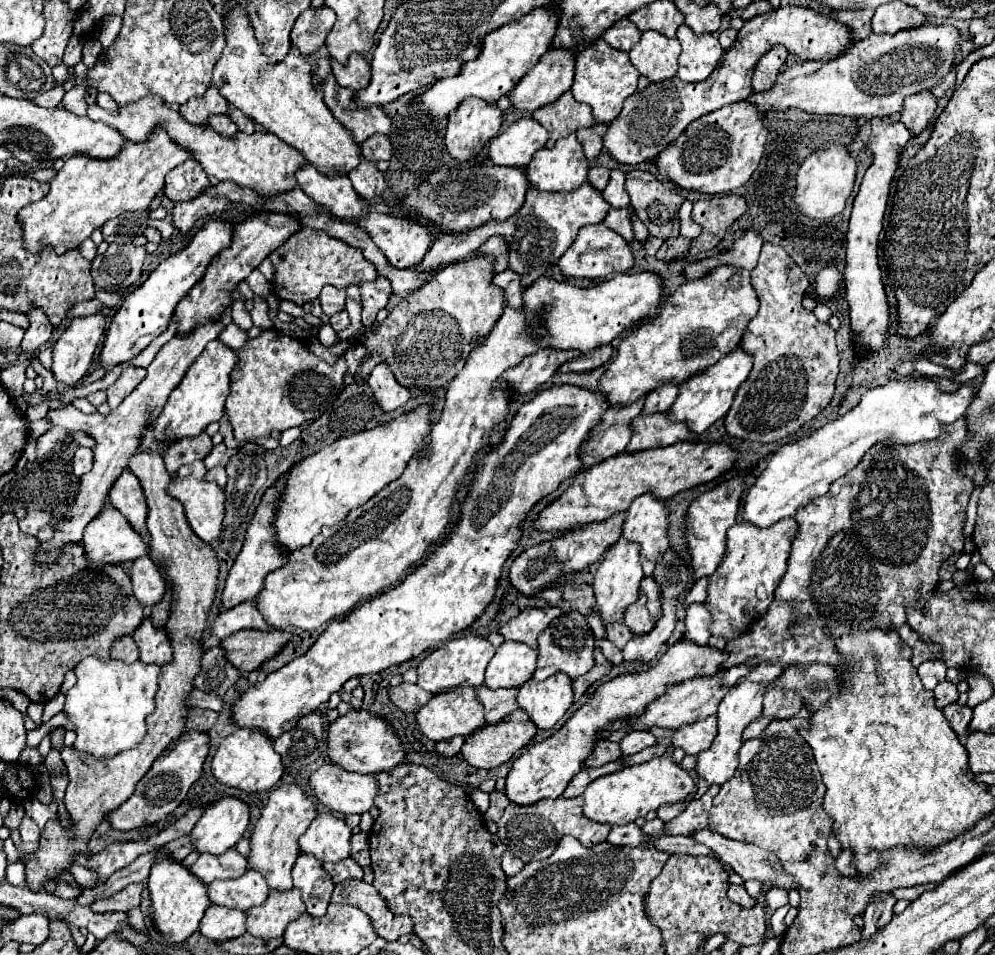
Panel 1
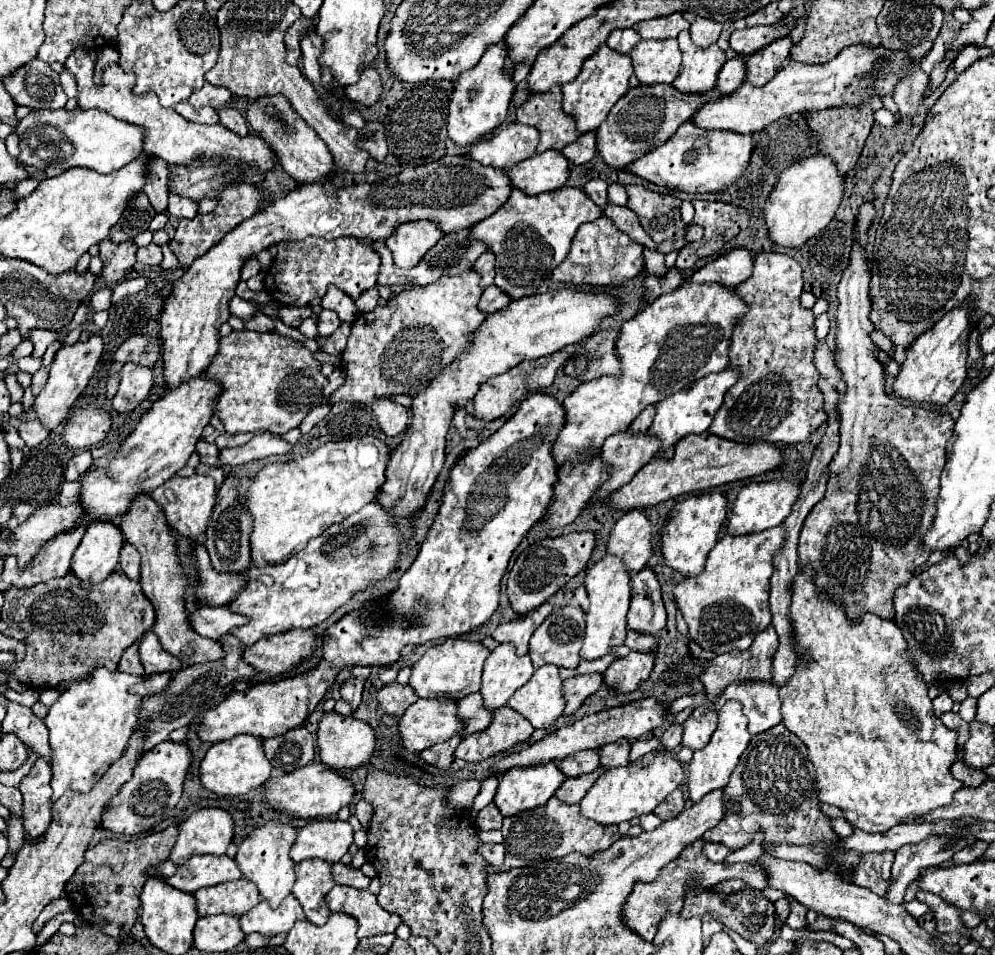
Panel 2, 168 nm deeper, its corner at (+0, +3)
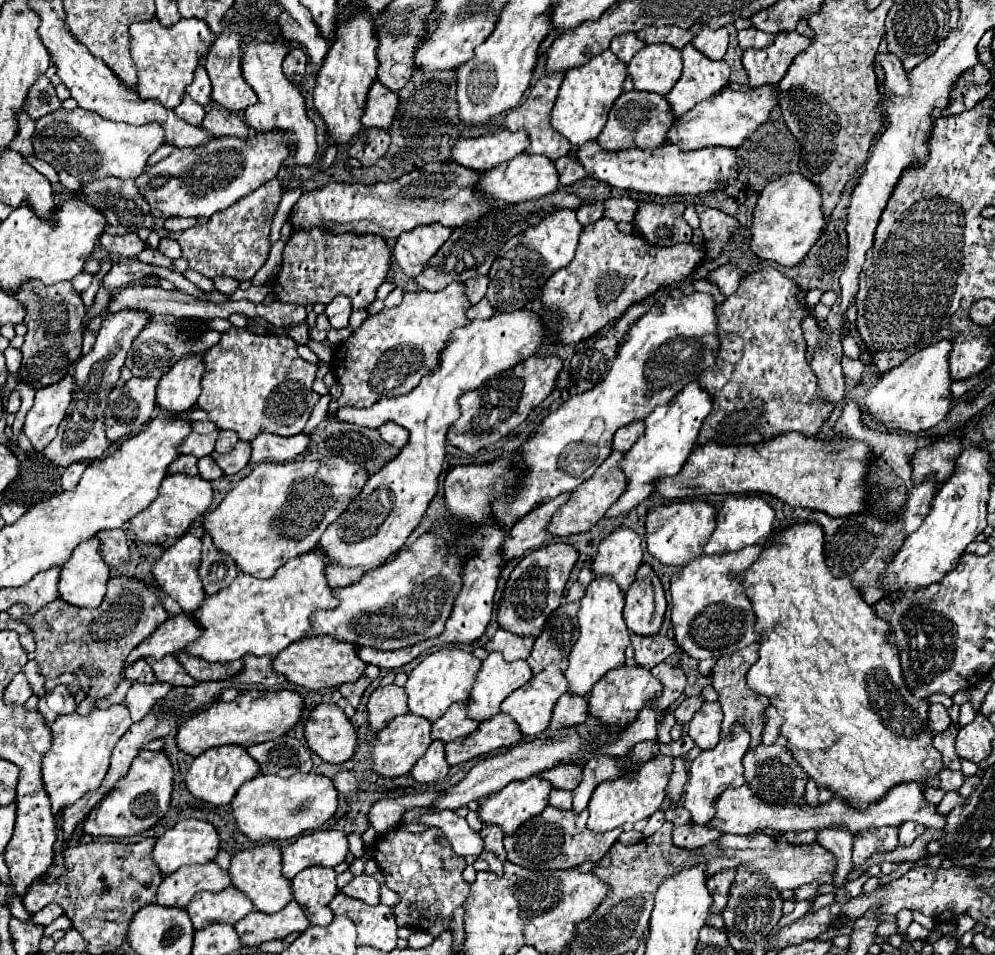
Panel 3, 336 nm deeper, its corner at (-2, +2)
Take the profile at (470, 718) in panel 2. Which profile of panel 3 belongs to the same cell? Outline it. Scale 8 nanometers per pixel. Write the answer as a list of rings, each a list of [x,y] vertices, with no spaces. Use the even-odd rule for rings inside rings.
[[[454,703],[438,721],[432,723],[432,739],[440,739],[444,743],[464,739],[474,733],[478,725],[478,721],[468,717],[468,703]]]

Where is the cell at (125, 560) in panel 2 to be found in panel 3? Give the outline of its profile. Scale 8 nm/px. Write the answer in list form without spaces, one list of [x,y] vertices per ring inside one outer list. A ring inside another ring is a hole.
[[[110,529],[110,531],[100,531],[96,537],[102,541],[102,557],[110,567],[126,565],[130,561],[130,547],[126,533],[122,529]]]

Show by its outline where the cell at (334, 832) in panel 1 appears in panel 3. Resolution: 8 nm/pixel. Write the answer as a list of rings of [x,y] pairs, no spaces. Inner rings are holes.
[[[316,829],[298,837],[282,849],[282,873],[292,879],[296,873],[310,865],[336,867],[348,853],[348,839],[344,831]]]

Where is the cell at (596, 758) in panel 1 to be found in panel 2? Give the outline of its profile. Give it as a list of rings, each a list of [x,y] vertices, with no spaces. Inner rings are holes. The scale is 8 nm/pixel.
[[[584,750],[584,752],[576,752],[564,760],[558,762],[560,772],[566,778],[578,778],[582,774],[594,772],[598,768],[598,750]]]

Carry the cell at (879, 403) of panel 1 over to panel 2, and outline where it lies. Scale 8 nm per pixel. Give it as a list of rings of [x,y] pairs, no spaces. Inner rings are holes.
[[[784,478],[772,482],[750,482],[740,490],[736,502],[732,504],[726,532],[730,536],[744,536],[744,534],[754,534],[754,532],[774,528],[790,514],[792,502],[796,502],[798,496],[800,496],[800,484],[796,478]]]

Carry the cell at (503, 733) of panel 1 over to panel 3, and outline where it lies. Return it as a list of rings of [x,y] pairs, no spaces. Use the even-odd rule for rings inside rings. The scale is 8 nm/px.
[[[498,713],[486,721],[480,723],[480,727],[474,731],[474,735],[468,735],[466,739],[456,739],[446,745],[446,761],[450,765],[466,763],[474,757],[488,755],[502,747],[512,747],[522,741],[522,733],[518,731],[518,725],[510,715]]]

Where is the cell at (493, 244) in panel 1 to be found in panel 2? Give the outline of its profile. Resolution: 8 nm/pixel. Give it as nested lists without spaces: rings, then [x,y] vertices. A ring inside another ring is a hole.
[[[490,250],[484,252],[484,254],[476,260],[474,270],[482,276],[482,280],[480,280],[480,288],[482,288],[482,290],[488,288],[488,286],[492,284],[492,280],[494,280],[494,254],[492,254]]]

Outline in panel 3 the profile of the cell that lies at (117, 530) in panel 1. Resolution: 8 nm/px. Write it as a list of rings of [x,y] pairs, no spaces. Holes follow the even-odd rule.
[[[90,537],[80,543],[62,565],[60,597],[78,607],[98,607],[106,593],[110,567],[100,553],[100,539]]]

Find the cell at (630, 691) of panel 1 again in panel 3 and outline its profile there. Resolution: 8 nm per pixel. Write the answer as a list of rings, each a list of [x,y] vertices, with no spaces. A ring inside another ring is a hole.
[[[540,777],[508,783],[502,791],[492,793],[480,801],[478,813],[484,823],[494,823],[512,835],[526,819],[538,815],[548,805],[550,783]]]

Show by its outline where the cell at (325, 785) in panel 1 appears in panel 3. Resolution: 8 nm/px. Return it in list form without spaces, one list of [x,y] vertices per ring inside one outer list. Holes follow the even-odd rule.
[[[296,773],[288,779],[278,775],[258,775],[238,789],[238,795],[230,805],[240,831],[252,841],[290,839],[326,823],[338,809],[338,791],[332,779],[318,773]]]

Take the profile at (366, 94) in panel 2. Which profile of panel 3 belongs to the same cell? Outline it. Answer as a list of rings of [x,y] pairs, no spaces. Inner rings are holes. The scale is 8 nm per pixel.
[[[378,79],[370,85],[366,105],[364,105],[364,115],[362,115],[362,125],[364,127],[380,127],[388,129],[392,123],[392,117],[398,107],[398,95],[394,91],[388,91]]]

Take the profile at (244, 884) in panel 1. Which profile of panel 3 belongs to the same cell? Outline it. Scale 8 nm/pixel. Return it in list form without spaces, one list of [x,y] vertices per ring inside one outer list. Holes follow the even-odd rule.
[[[228,887],[220,893],[198,893],[186,907],[194,929],[202,929],[216,921],[234,925],[252,909],[254,905],[250,903],[250,899],[234,887]]]

